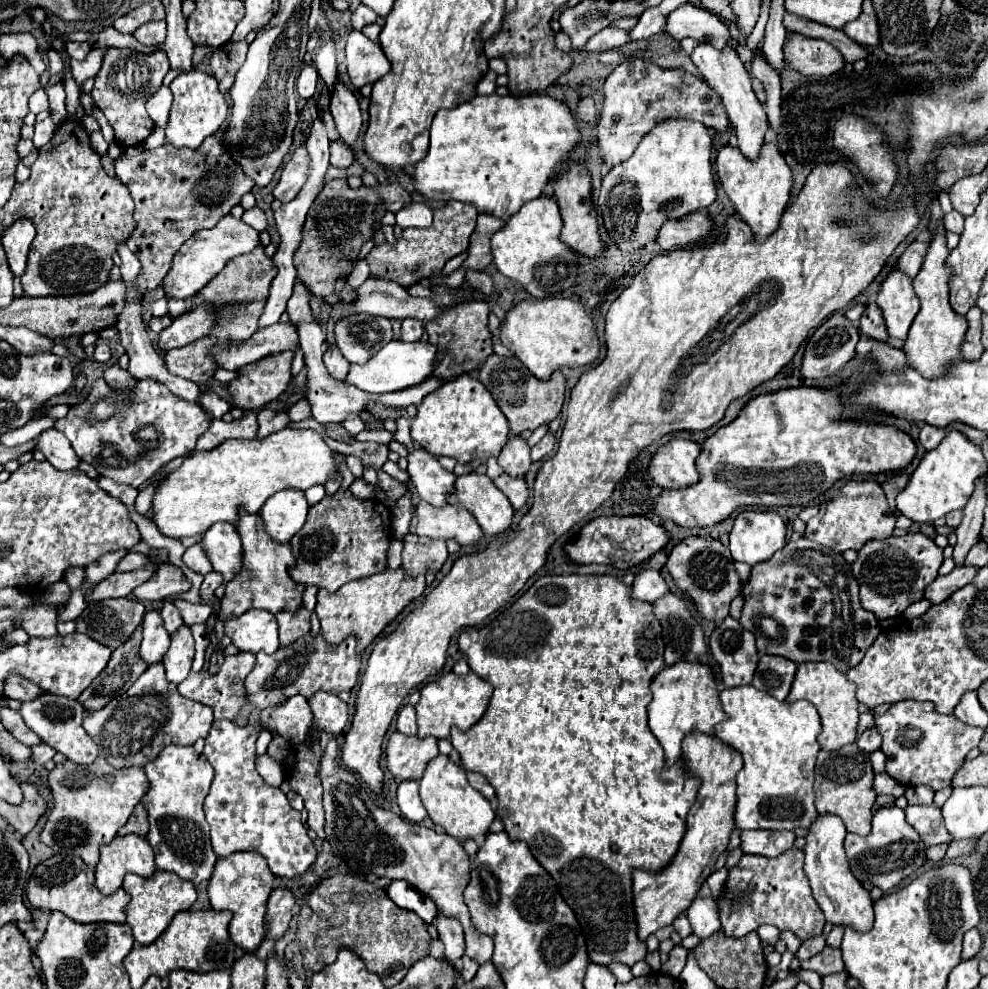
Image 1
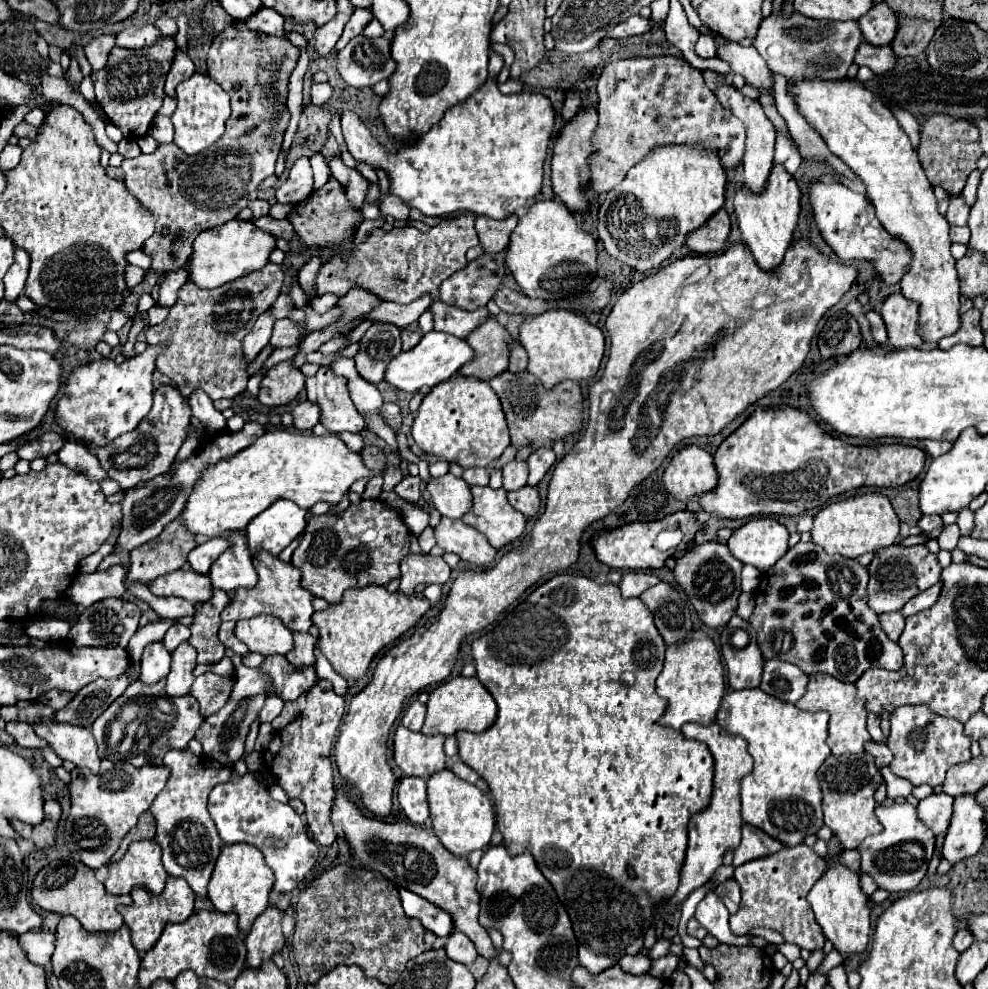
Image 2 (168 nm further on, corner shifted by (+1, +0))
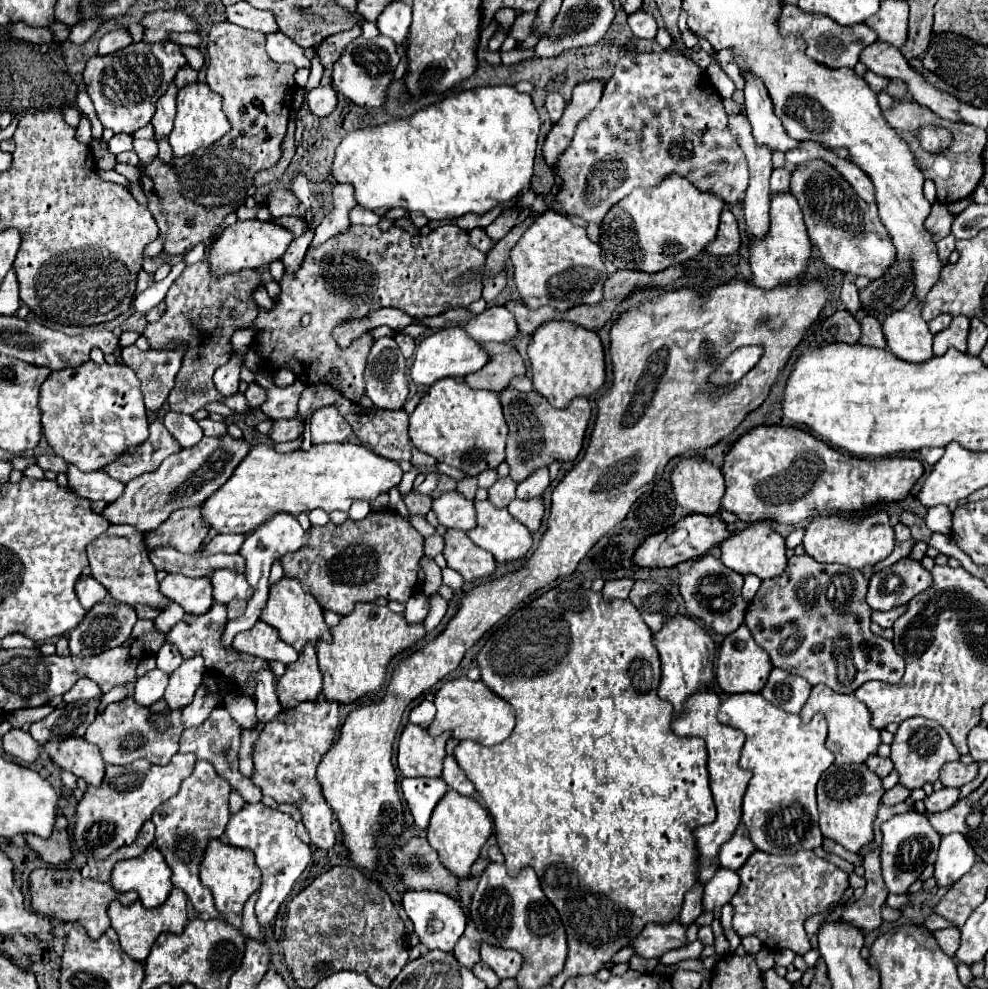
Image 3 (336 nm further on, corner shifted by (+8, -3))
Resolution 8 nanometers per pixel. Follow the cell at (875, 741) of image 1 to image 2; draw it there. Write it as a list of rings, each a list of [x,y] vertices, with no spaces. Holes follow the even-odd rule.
[[[872,741],[872,743],[868,743],[866,751],[868,751],[870,755],[874,755],[876,765],[878,765],[880,769],[882,769],[882,767],[888,767],[888,765],[892,763],[892,759],[894,759],[892,751],[890,751],[888,745],[884,745],[884,743],[876,743],[876,741]]]

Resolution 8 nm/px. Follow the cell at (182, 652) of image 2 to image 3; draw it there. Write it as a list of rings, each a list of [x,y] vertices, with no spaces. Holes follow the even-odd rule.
[[[193,656],[189,660],[183,660],[183,664],[169,676],[169,686],[165,690],[165,700],[171,710],[185,708],[197,690],[197,686],[203,680],[203,658]]]

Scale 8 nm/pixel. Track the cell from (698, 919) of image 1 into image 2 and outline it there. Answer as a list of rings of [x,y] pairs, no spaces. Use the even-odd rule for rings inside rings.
[[[710,891],[700,903],[698,903],[698,909],[696,909],[696,915],[698,923],[702,927],[708,929],[710,935],[714,935],[720,943],[728,943],[728,945],[748,945],[752,937],[749,935],[738,936],[732,933],[730,925],[728,925],[728,909],[724,907],[722,899],[716,895],[716,891]]]

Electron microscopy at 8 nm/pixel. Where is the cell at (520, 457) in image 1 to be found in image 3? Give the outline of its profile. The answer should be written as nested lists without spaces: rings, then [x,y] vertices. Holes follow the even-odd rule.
[[[505,476],[505,478],[499,478],[491,488],[489,488],[489,500],[497,506],[497,508],[507,508],[507,504],[515,498],[515,488],[517,484]]]

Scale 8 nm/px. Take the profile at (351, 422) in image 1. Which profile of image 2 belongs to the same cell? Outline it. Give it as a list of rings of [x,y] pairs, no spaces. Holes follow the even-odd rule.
[[[320,367],[316,379],[318,379],[318,405],[322,411],[320,423],[330,433],[342,431],[360,433],[366,427],[366,423],[350,399],[346,379],[334,375],[326,367]]]

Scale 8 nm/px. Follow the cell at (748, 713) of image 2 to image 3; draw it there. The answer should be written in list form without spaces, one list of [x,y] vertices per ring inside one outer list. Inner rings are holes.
[[[743,692],[721,702],[717,718],[747,736],[739,764],[749,768],[753,778],[743,796],[741,820],[747,826],[755,848],[781,856],[821,846],[823,834],[817,824],[815,786],[833,762],[833,754],[825,748],[825,716],[815,714],[809,724],[803,724],[799,714],[787,714],[767,702],[761,694]]]

